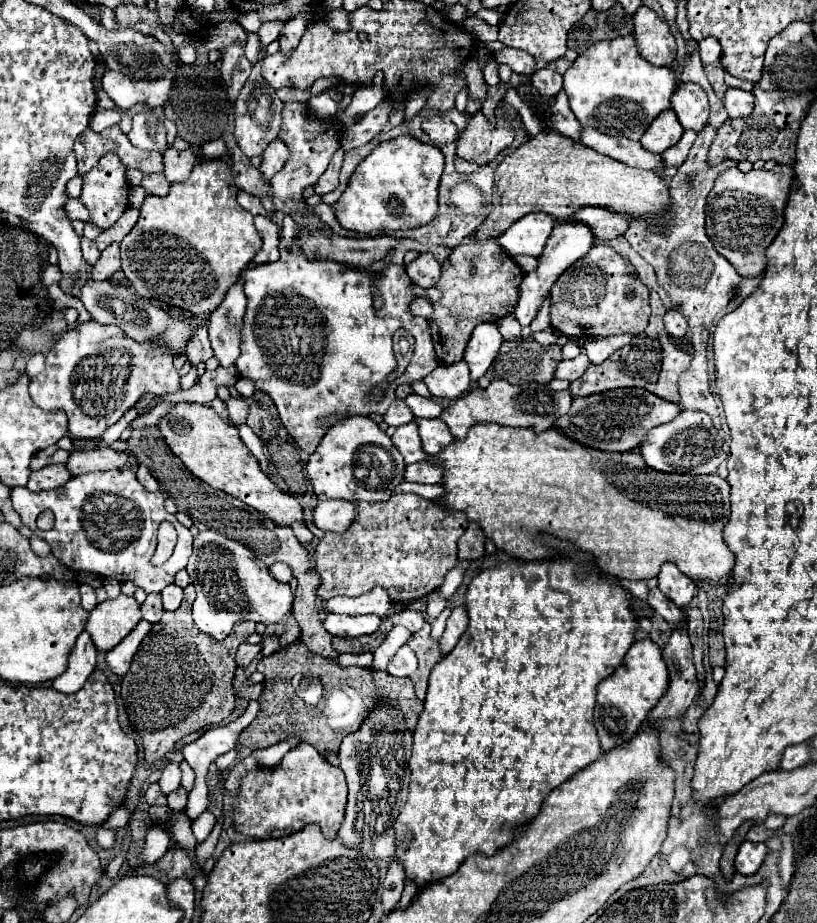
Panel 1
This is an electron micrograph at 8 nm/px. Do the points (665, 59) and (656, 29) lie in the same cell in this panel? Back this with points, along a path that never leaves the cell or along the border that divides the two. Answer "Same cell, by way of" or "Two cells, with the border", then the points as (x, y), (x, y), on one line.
Same cell, by way of (660, 44)

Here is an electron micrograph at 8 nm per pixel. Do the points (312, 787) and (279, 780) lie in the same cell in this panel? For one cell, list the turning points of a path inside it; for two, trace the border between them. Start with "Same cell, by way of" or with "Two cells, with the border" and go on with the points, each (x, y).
Same cell, by way of (307, 781)

